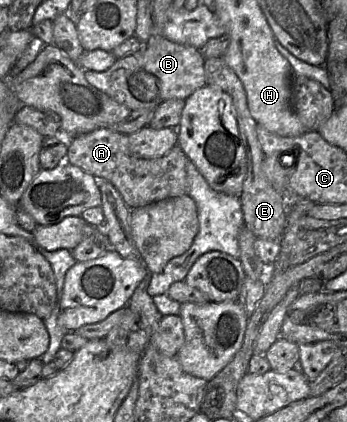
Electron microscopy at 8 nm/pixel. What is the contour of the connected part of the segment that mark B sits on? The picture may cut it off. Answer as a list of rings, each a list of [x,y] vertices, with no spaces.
[[[164,36],[151,37],[149,44],[135,53],[118,58],[105,71],[84,70],[87,81],[98,90],[110,96],[116,102],[131,110],[140,108],[155,108],[164,101],[171,99],[186,99],[198,88],[204,86],[206,75],[202,51],[189,45],[178,44]]]

